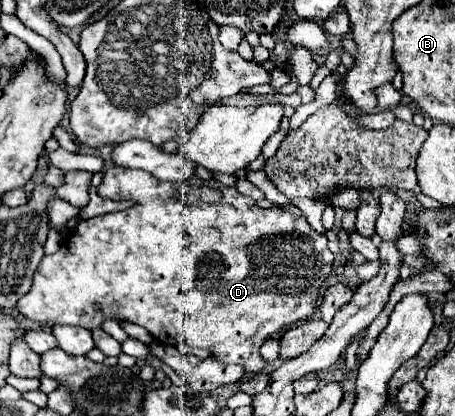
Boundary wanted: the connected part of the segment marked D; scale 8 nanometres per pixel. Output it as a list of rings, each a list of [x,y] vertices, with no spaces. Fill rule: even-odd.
[[[114,166],[110,170],[102,172],[102,184],[96,188],[96,192],[102,198],[110,198],[110,200],[132,200],[134,206],[122,212],[112,212],[112,214],[104,214],[104,216],[96,216],[90,220],[80,222],[80,226],[70,234],[70,238],[62,240],[62,246],[58,252],[46,256],[40,262],[40,270],[36,270],[36,278],[34,278],[34,286],[28,294],[24,294],[24,298],[20,298],[20,302],[16,304],[16,308],[28,318],[28,314],[34,314],[34,322],[42,324],[42,326],[82,326],[82,328],[98,328],[102,324],[104,318],[116,318],[116,320],[124,320],[124,322],[132,322],[138,326],[144,326],[156,340],[164,342],[164,344],[174,344],[174,346],[192,346],[192,348],[204,348],[208,350],[214,358],[220,358],[220,362],[226,364],[242,364],[246,368],[246,372],[256,372],[256,370],[264,370],[266,362],[260,356],[260,346],[264,344],[266,338],[270,338],[274,332],[278,332],[280,328],[294,324],[296,320],[308,320],[316,308],[318,308],[318,290],[324,284],[324,280],[332,274],[332,264],[334,264],[334,254],[328,250],[328,238],[318,234],[316,230],[312,230],[306,222],[306,218],[296,218],[290,212],[276,212],[276,210],[266,210],[256,206],[256,202],[252,202],[252,198],[242,196],[236,188],[226,188],[220,184],[212,184],[210,188],[216,188],[222,194],[220,202],[200,202],[200,204],[186,204],[182,202],[176,194],[184,188],[184,186],[196,186],[196,178],[190,180],[188,184],[168,184],[168,182],[156,182],[148,172],[144,170],[128,170],[128,168],[120,168]],[[95,304],[100,305],[100,309],[95,308]]]

